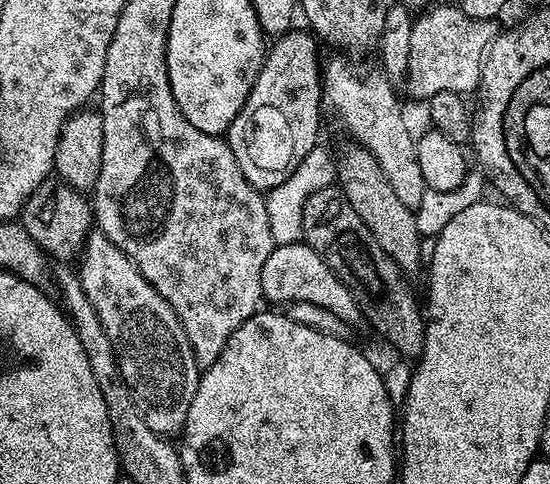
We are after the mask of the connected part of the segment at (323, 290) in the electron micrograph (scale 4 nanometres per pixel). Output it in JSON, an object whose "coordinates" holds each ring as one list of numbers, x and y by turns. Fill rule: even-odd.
{"coordinates":[[303,241,274,246,271,257,267,257,267,265,263,265,261,293,273,305,311,301,311,305,320,305,322,309,335,313,335,317,339,317,339,321,346,325,357,322,360,324,363,319,361,306,349,292,347,285,339,281,337,274,329,268,327,261,323,261,323,257,319,257,319,253,315,253,315,249,311,249]]}

